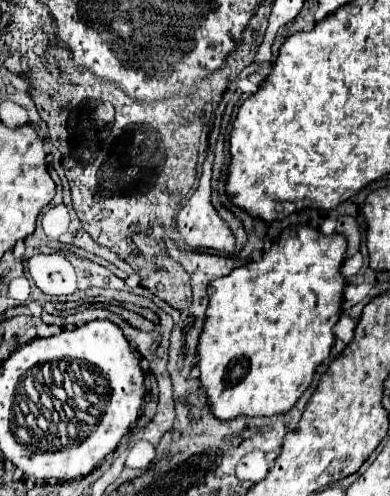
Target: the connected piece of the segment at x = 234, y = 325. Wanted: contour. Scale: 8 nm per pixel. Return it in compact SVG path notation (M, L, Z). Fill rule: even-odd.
M308 224L290 226L258 262L248 262L234 268L228 276L210 282L210 304L198 344L198 368L214 416L230 420L234 416L282 414L288 412L312 384L316 366L330 356L336 342L332 328L342 316L344 288L348 286L342 276L346 248L348 242L342 234L324 236L318 228Z

